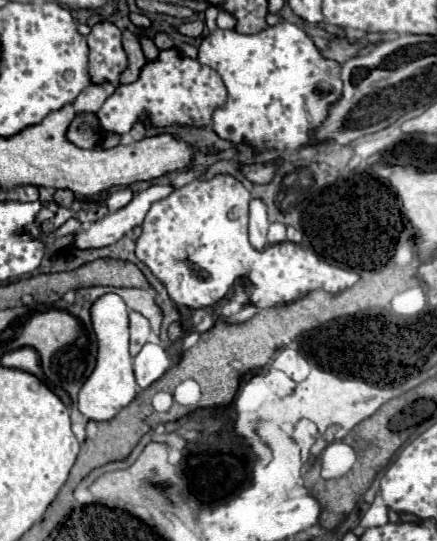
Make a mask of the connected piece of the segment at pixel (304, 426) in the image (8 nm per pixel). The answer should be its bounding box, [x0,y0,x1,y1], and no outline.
[294,420,318,462]

